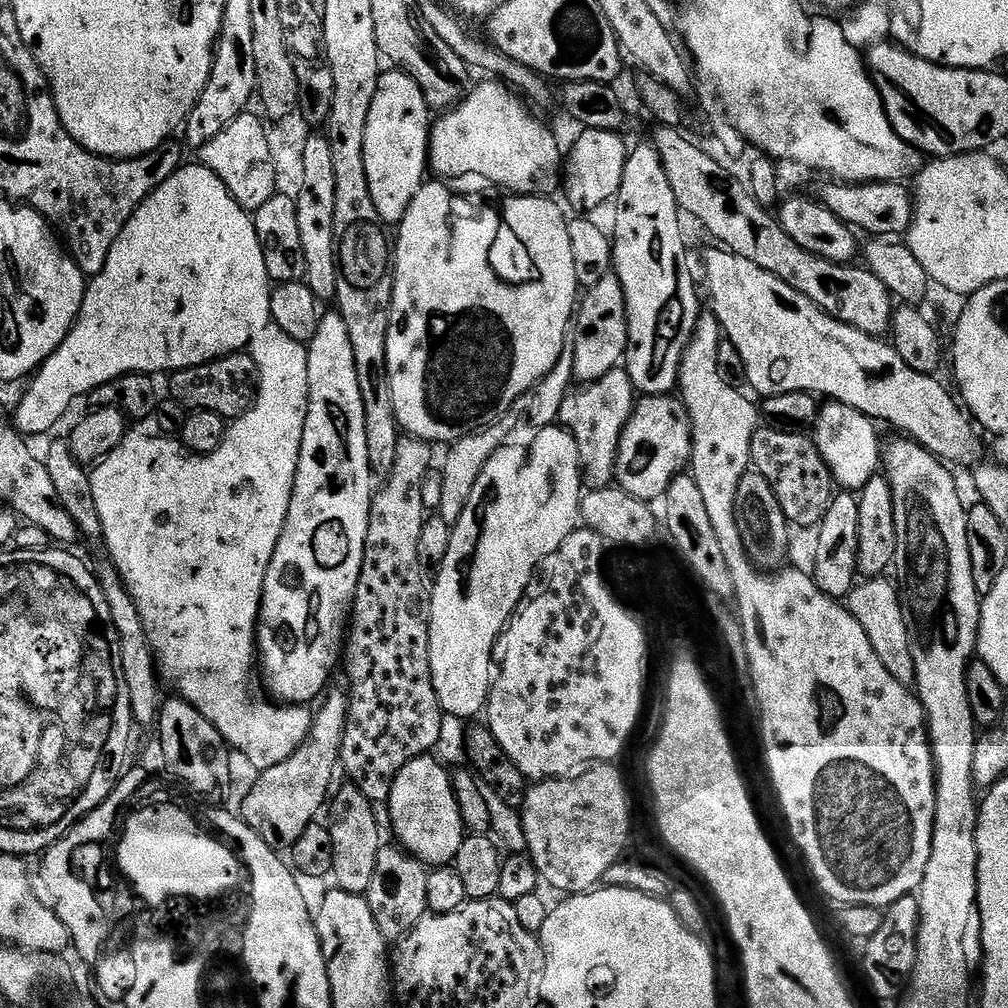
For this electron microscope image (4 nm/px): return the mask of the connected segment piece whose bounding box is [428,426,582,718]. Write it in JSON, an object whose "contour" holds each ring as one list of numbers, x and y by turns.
{"contour":[[544,426,541,429,529,444,509,442,486,462,478,482,470,486,460,517,451,525,449,550,430,588,428,653,432,685,438,694,440,711,449,717,476,718,479,712,481,715,487,709,494,679,494,653,501,632,521,607,524,591,536,567,540,563,541,567,553,556,558,546,562,546,562,542,566,542,568,535,581,523,582,481,578,446,563,426]]}

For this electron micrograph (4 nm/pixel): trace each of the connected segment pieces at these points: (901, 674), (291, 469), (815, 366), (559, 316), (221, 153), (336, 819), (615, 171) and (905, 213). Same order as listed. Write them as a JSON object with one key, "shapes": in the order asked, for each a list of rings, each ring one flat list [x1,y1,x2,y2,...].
{"shapes":[[[868,578,859,586,853,587,850,593,851,611,856,617,858,626,866,630,866,638,870,638,870,646,874,646,874,654,898,682,911,685,916,679,914,662,910,654,908,641,908,627,904,621,904,605,900,603,900,594,897,585,888,578]],[[270,322,265,328,258,330,258,334,254,334,254,338,248,343,247,351,256,364,258,377,256,398,251,408,246,409,227,425,224,440,213,453,207,456,193,455,179,439,165,438,160,434,153,434,154,436,128,434,109,456,105,456,91,469,90,475,94,502,104,531,103,543,108,544,107,555,120,572,124,585,128,587,128,593,138,606,140,621,159,671,163,675,165,672,166,675,172,676,177,690,180,691,177,692,179,699,193,704,202,716,215,726,225,743,234,750,236,748,255,769,254,771,261,773,273,765,278,765,279,762,284,762,300,748,311,730,313,718,311,709,305,705,272,705,269,699,254,698,254,692,249,686,258,660,256,624,260,620,260,602,266,582,266,570,270,566,270,558,274,558,274,546,278,546,278,538,282,534,282,526,290,510,290,498,298,470,298,454,302,450,302,434,308,413,308,349,297,337]],[[712,246,705,254,704,276,708,279,708,296,712,299,711,315,716,317,723,335,741,355,747,387,753,388,760,398,791,392,810,392,817,397,850,406,866,414,873,422,885,420,890,427,900,431,897,433,921,444,929,452,939,456,941,461,953,460,956,464,964,464,967,460,977,459,975,456,980,444,972,433,973,425,962,411,957,397,953,393,952,397,935,380,935,375,910,370,910,366,906,366,906,362,898,358,887,339,862,334,862,330,835,320,817,304,810,302,810,298,798,294,798,290,774,278,774,274,762,270,762,266,754,266,754,262,746,262,746,258,738,258,723,247]],[[426,182,426,183,424,183,424,185,422,185,422,187,420,187,420,189,419,189,419,190,418,190,418,194,414,194,414,198,413,198,413,199,412,199,412,201,411,201,411,202,410,202,410,206,409,206,409,207,408,207,408,209,407,209,407,210,406,210,406,214,405,214,405,215,404,215,404,217,403,217,403,218,402,218,402,219,401,219,401,220,400,220,400,222,399,222,399,225,398,225,398,231,400,231,400,237,399,237,399,236,398,236,398,235,397,235,397,236,396,236,396,237,395,237,395,240,394,240,394,271,395,271,395,274,396,274,396,277,395,277,395,278,394,278,394,286,393,286,393,287,392,287,392,309,391,309,391,310,390,310,390,314,389,314,389,315,388,315,388,333,387,333,387,334,386,334,386,366,387,366,387,367,388,367,388,377,389,377,389,378,390,378,390,394,391,394,391,395,392,395,392,401,393,401,393,402,394,402,394,414,395,414,395,415,396,415,396,421,398,421,398,422,399,422,399,424,400,424,400,427,401,427,401,429,403,429,403,431,404,431,404,432,405,432,405,433,407,433,407,435,409,435,409,436,416,436,416,437,418,437,418,439,419,439,419,440,427,440,427,441,428,441,428,443,429,443,429,444,431,444,431,445,433,445,433,446,439,446,439,444,444,444,444,445,443,445,443,446,451,446,451,445,453,445,453,444,455,444,455,443,456,443,456,441,457,441,457,440,461,440,461,439,462,439,462,438,463,438,463,437,464,437,464,436,469,436,469,434,471,434,471,433,472,433,472,432,478,432,478,431,480,431,480,429,482,429,482,428,486,428,486,427,488,427,488,425,489,425,489,424,495,424,495,423,496,423,496,421,497,421,497,420,499,420,499,419,500,419,500,417,501,417,501,416,503,416,503,415,504,415,504,413,505,413,505,412,507,412,507,411,508,411,508,409,509,409,509,408,511,408,511,407,512,407,512,405,513,405,513,404,515,404,515,403,516,403,516,400,517,400,517,399,518,399,518,398,519,398,519,396,525,396,525,394,526,394,526,393,527,393,527,392,530,392,530,391,532,391,532,389,533,389,533,388,535,388,535,387,536,387,536,385,537,385,537,384,539,384,539,383,540,383,540,379,541,379,541,378,542,378,542,377,543,377,543,376,545,376,545,375,546,375,546,374,550,374,550,370,554,370,554,366,555,366,555,365,556,365,556,363,557,363,557,362,558,362,558,358,559,358,559,357,560,357,560,355,562,355,562,354,563,354,563,352,565,352,565,351,566,351,566,344,564,344,564,339,566,339,566,338,567,338,567,336,568,336,568,339,569,339,569,336,570,336,570,325,571,325,571,324,572,324,572,323,573,323,573,320,574,320,574,313,575,313,575,311,576,311,576,309,577,309,577,307,578,307,578,285,577,285,577,282,576,282,576,275,575,275,575,274,574,274,574,250,570,250,570,234,569,234,569,233,568,233,568,220,567,220,567,219,566,219,566,215,565,215,565,216,564,216,564,212,563,212,563,210,562,210,562,209,560,209,560,208,559,208,559,206,558,206,558,205,556,205,556,204,555,204,555,202,554,202,554,201,555,201,555,199,552,199,552,198,549,198,549,197,547,197,547,196,520,196,520,195,517,195,517,194,506,194,506,195,503,195,503,196,505,196,505,197,504,197,504,198,503,198,503,199,502,199,502,200,471,200,471,198,470,198,470,197,468,197,468,196,452,196,452,194,451,194,451,192,450,192,450,191,449,191,449,190,448,190,448,189,447,189,447,188,446,188,446,187,445,187,445,186,444,186,444,185,442,185,442,184,445,184,445,183,442,183,442,182,436,182,436,183,440,183,440,184,432,184,432,182]],[[241,114,234,118,232,122,220,134,217,134,198,149,199,163,203,164,226,186,226,190,240,203,241,208,249,214,255,214,259,208,266,206,272,196,277,195,275,188,275,159,270,152,270,145,267,141,268,128,256,116]],[[346,784,340,789,338,794,331,797,330,800,330,822,328,821,328,829,331,834,332,846,332,879,334,878,335,887,342,892,354,893,356,895,365,895,370,886,370,881,374,874,374,863,377,862,377,852,382,843,380,830,376,820,375,807,372,802,354,786]],[[587,128,581,131,569,154,567,151,562,168,562,194,569,204,582,214,608,203,615,197,622,180,628,146,617,131,603,128]],[[873,180,866,184,831,183,818,193,818,199,826,206,826,210,830,210,830,214,834,214,849,228,859,230,861,233,862,231,869,232,868,236,872,238,900,238,907,233,909,225,912,224,914,198,909,189,908,192,904,189,903,183,894,180]]]}

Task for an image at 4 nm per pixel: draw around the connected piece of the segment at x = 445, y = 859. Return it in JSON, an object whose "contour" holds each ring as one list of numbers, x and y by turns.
{"contour":[[425,754,402,766,392,783,386,809,399,847,426,866,448,866,456,859,466,829,458,810,458,798,454,798,449,769,444,769,434,757]]}

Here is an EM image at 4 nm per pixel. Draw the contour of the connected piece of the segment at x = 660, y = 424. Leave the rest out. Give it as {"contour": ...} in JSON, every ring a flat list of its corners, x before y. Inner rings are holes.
{"contour":[[676,394,641,395,622,430,614,477,618,487,639,500,659,501,672,480,689,467,691,459,692,427,684,401]]}

